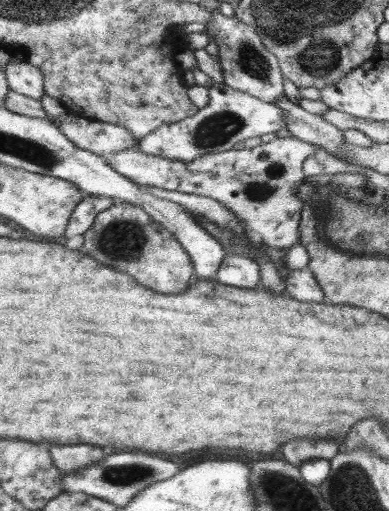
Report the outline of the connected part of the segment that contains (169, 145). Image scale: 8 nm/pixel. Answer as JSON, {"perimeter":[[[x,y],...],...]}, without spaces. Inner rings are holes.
{"perimeter":[[[225,82],[213,83],[213,87],[208,89],[208,93],[210,99],[207,106],[199,108],[193,116],[158,126],[153,132],[146,134],[138,141],[138,147],[143,152],[159,154],[167,159],[193,162],[193,160],[199,159],[201,155],[231,150],[241,140],[271,134],[271,132],[277,132],[284,128],[284,112],[275,103],[263,102],[263,100],[259,100],[246,92],[231,88]]]}

